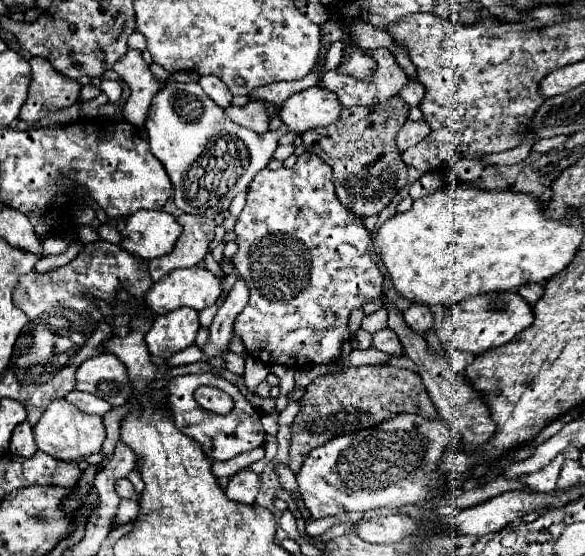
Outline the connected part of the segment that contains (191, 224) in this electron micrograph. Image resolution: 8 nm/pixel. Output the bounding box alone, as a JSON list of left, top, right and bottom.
[148,213,214,281]

